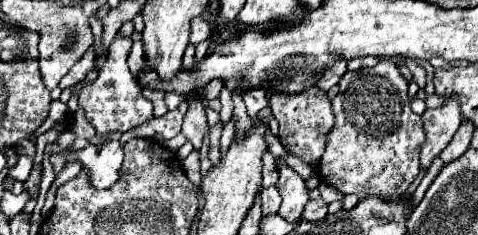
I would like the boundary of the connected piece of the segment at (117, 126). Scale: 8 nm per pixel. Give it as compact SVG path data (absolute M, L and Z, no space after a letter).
M116 37L110 45L108 61L104 63L104 67L98 73L98 79L92 85L88 85L86 89L82 89L82 93L78 97L78 105L86 111L88 121L96 127L98 133L108 133L108 131L124 133L124 131L130 131L130 129L146 123L148 119L152 119L152 103L142 97L142 89L126 65L130 47L132 47L132 39Z

